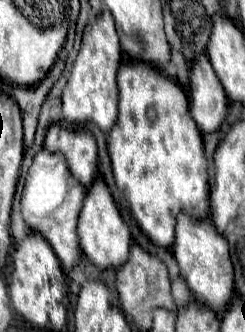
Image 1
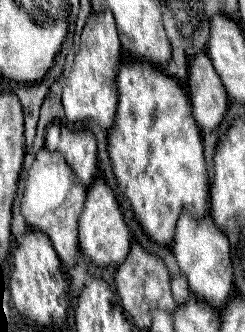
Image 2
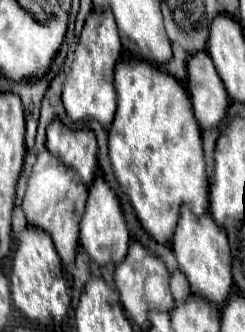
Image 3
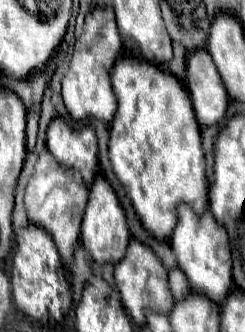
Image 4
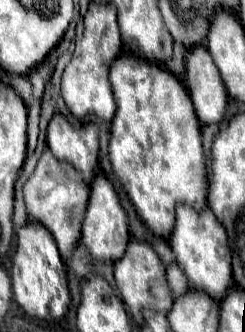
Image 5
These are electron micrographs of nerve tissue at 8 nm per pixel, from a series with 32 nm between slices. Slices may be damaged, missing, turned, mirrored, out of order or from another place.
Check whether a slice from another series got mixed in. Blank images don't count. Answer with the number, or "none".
none

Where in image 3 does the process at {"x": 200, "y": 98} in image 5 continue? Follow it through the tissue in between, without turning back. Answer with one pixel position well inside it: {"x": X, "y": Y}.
{"x": 209, "y": 98}

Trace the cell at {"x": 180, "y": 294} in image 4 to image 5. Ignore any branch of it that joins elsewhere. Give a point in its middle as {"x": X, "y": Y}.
{"x": 177, "y": 280}

